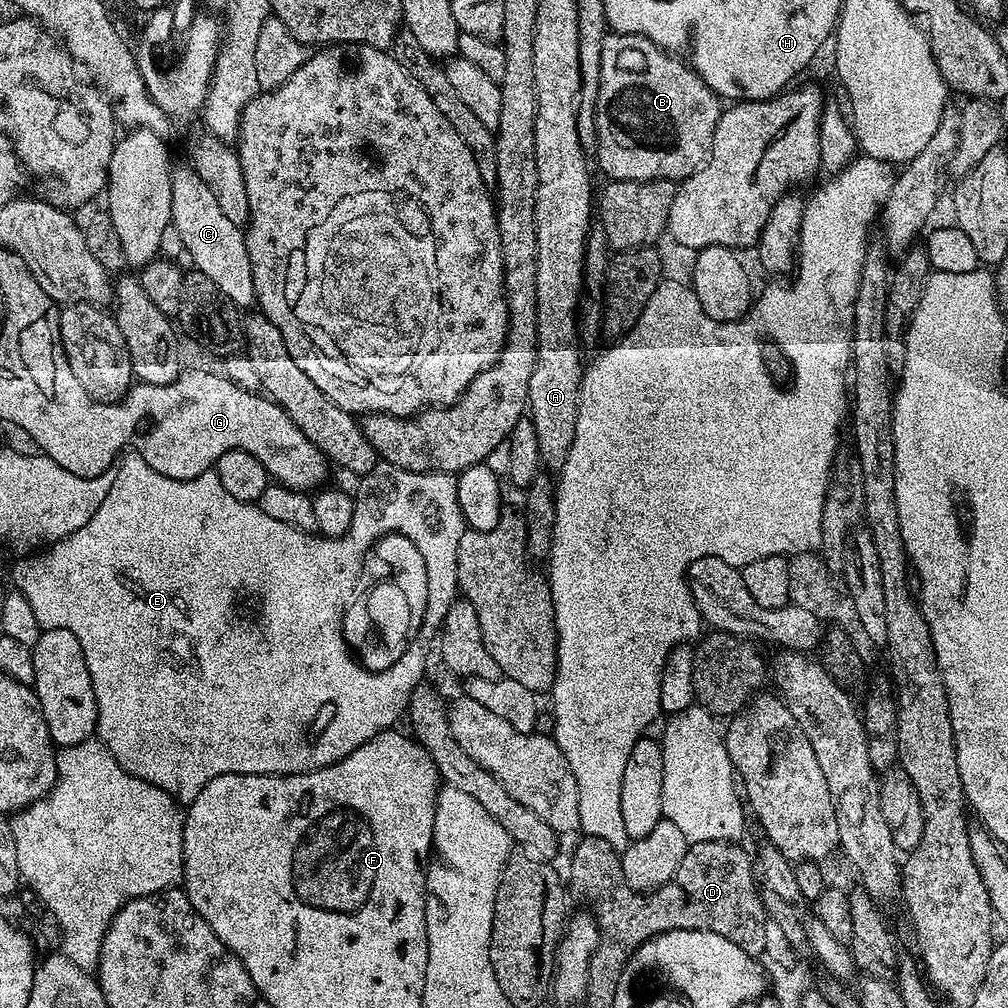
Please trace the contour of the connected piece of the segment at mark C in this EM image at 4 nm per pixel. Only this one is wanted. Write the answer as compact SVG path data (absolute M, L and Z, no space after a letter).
M191 166L177 167L173 171L170 198L172 199L171 224L178 230L178 234L182 238L182 246L186 246L186 250L190 254L192 268L206 274L206 278L211 278L214 286L218 286L220 293L228 299L228 303L235 304L240 310L251 309L256 304L256 291L254 290L252 259L248 253L245 229L239 224L230 222L230 218L226 218L226 214L222 214L213 192L208 189L206 182L202 182L200 175Z

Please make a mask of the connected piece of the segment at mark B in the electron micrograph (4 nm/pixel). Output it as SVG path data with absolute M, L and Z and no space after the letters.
M609 31L608 37L602 42L602 70L600 71L600 85L598 86L598 98L596 99L596 146L594 160L600 163L600 168L605 172L608 180L670 180L679 182L704 167L708 153L712 151L714 142L714 130L720 121L722 111L721 97L717 96L706 82L692 67L687 59L679 60L679 55L673 54L666 48L660 48L654 42L647 40L645 36L634 34L622 34Z

